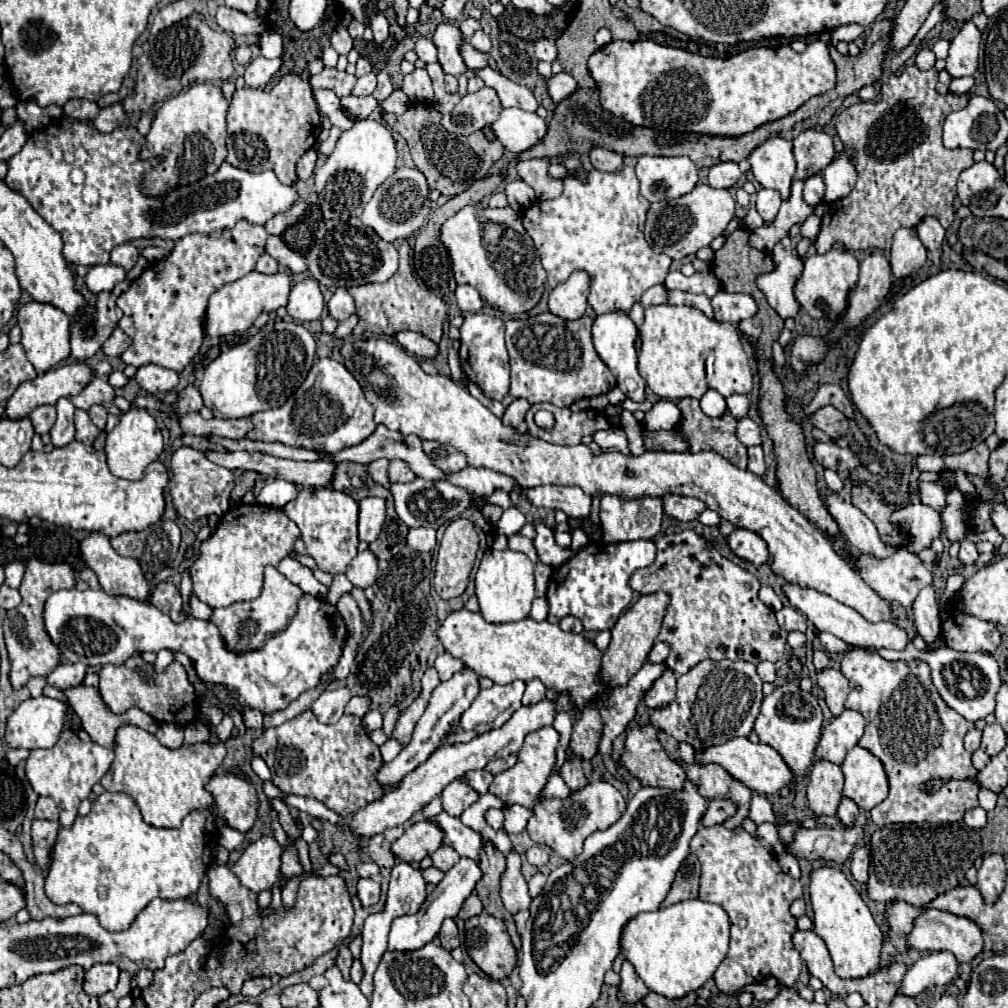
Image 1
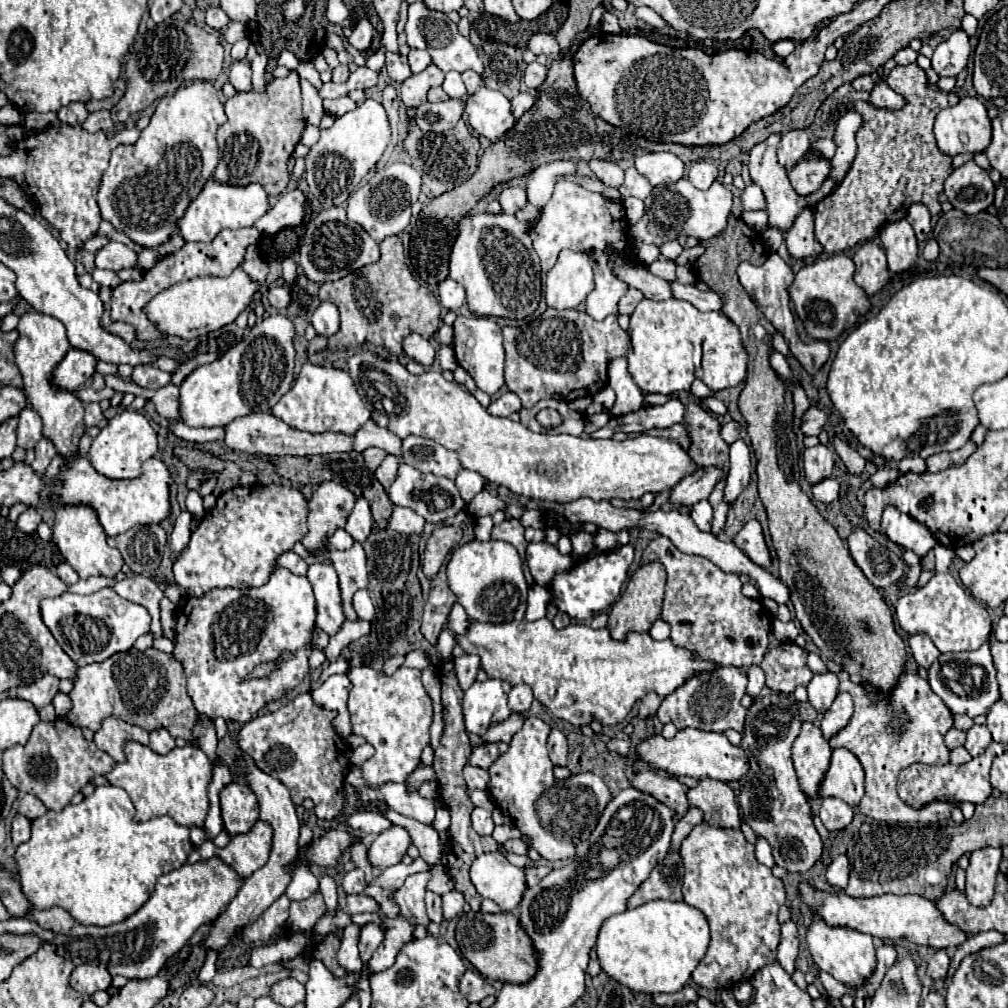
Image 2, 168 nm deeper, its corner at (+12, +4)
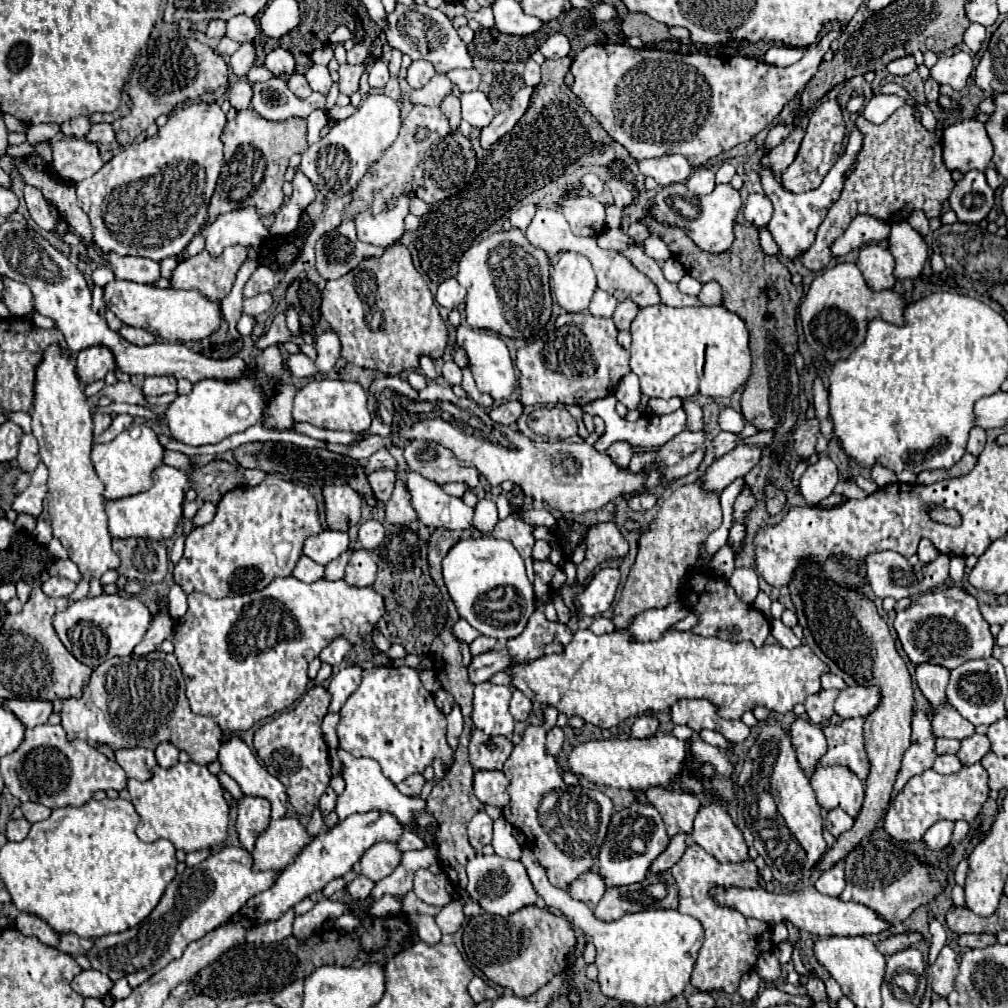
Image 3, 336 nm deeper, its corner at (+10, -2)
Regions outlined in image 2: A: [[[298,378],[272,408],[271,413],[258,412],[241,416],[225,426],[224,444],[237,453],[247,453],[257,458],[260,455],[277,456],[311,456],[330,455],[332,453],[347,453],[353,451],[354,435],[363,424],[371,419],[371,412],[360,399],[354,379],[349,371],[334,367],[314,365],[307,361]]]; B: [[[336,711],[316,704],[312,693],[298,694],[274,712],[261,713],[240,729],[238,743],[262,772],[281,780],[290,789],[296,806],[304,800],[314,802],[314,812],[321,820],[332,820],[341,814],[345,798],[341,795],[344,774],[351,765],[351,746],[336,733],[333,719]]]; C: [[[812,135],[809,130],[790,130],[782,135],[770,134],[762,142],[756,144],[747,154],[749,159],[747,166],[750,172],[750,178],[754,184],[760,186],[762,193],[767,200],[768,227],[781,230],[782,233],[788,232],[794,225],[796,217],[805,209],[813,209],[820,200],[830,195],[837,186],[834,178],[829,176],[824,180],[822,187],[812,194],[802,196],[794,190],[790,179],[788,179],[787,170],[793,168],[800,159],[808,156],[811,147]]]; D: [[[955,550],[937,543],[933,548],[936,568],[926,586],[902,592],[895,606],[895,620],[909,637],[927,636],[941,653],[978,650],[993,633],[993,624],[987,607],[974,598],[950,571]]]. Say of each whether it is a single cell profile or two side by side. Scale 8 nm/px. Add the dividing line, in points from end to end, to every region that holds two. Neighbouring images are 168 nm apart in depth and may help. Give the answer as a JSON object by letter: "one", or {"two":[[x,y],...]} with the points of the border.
{"A":{"two":[[271,414],[294,427],[305,428],[308,431],[341,431],[353,435]]},"B":"one","C":{"two":[[781,135],[776,147],[776,158],[786,171]]},"D":"one"}

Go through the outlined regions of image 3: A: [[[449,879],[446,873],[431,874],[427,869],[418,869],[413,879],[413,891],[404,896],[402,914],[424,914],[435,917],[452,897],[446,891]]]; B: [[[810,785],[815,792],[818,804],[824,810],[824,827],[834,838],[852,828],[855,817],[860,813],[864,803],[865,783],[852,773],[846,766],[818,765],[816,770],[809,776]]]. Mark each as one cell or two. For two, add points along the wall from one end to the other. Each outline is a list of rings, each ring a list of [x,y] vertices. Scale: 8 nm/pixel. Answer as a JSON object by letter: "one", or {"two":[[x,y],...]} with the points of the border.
{"A":{"two":[[412,891],[423,901],[440,909]]},"B":{"two":[[825,812],[838,807],[854,817]]}}

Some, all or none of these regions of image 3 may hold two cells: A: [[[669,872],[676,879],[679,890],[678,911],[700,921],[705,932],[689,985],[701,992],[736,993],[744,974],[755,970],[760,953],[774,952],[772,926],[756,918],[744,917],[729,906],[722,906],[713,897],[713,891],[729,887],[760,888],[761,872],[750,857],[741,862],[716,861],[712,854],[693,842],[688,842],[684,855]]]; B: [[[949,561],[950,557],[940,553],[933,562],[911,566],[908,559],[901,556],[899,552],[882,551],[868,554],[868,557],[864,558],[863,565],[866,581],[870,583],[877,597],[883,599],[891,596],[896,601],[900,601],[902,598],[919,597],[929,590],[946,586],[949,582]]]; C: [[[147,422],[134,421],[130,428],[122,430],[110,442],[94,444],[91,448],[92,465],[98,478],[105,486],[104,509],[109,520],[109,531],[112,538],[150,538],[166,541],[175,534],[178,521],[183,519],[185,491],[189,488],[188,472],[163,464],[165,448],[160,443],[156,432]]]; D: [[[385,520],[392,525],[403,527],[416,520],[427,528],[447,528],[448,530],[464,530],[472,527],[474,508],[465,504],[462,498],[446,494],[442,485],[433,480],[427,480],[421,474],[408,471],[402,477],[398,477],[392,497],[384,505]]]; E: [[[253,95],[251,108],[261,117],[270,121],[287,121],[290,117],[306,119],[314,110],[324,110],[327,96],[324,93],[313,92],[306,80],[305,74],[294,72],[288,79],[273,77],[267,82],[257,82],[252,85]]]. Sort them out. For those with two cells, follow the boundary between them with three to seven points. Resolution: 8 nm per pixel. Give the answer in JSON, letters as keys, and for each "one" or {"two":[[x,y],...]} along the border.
{"A":"one","B":"one","C":{"two":[[162,463],[151,473],[152,484],[147,489],[132,495],[105,501]]},"D":{"two":[[403,477],[405,488],[409,494],[409,501],[417,519]]},"E":{"two":[[285,79],[287,87],[299,98],[304,98],[312,93]]}}

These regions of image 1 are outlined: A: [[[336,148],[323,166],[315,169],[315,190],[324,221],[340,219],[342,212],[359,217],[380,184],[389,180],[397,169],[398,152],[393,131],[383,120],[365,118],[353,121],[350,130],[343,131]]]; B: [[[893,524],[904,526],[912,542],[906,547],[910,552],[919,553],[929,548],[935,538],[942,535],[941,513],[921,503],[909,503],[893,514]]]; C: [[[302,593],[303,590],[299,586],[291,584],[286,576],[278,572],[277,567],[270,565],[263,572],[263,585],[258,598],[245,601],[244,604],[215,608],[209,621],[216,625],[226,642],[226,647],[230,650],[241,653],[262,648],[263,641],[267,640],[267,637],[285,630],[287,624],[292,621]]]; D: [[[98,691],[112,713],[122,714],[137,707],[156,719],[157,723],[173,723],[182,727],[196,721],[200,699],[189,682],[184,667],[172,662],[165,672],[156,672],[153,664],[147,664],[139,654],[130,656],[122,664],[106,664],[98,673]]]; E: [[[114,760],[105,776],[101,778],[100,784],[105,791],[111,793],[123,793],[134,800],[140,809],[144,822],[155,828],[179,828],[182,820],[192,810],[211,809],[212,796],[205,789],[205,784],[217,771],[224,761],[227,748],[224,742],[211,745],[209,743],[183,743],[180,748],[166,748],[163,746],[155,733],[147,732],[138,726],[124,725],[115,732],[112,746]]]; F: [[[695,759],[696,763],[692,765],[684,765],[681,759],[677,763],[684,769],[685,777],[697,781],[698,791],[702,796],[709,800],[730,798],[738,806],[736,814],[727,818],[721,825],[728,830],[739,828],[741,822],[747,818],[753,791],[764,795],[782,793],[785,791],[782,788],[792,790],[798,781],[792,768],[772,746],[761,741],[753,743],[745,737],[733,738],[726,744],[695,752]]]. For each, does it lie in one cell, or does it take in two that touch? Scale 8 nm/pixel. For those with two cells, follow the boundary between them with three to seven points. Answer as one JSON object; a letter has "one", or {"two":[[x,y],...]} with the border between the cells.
{"A":"one","B":"one","C":"one","D":"one","E":"one","F":{"two":[[696,763],[719,763],[735,779],[739,779],[752,791]]}}

